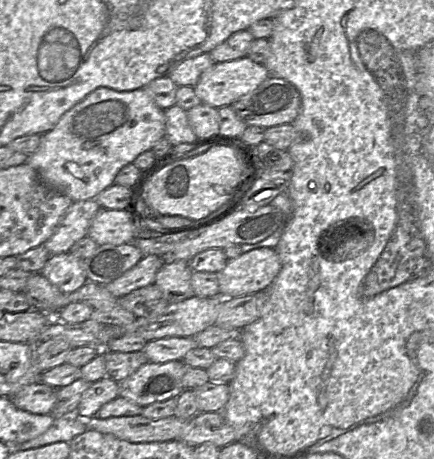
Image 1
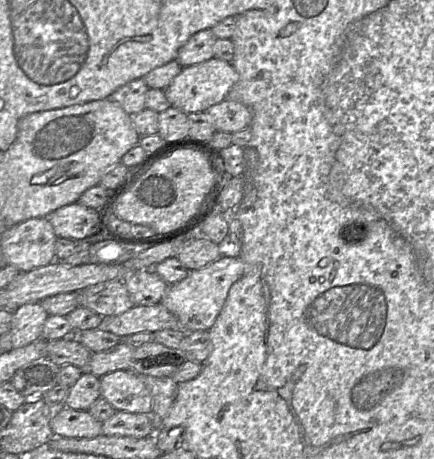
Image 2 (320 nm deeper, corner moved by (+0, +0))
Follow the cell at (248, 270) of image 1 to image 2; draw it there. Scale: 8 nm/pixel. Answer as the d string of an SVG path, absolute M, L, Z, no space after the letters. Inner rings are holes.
M220 256L201 269L191 270L182 281L169 285L161 303L178 318L185 332L208 331L220 314L231 286L243 273L244 263L240 257Z

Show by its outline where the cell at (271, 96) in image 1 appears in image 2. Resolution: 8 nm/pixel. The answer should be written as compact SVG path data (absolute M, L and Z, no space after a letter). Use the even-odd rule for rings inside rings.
M224 99L203 112L211 117L216 130L229 133L249 127L252 121L251 110L243 103L231 99Z

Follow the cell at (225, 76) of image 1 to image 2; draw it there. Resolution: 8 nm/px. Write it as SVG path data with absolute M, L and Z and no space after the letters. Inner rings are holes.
M212 57L198 64L182 67L180 73L173 78L164 91L171 106L185 113L203 112L226 99L237 80L238 73L231 62Z

